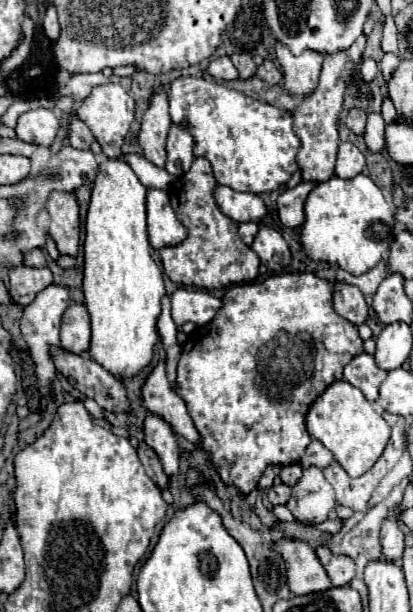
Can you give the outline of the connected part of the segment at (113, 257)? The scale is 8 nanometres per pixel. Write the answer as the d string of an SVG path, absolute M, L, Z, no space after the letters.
M105 159L99 163L99 171L91 189L91 203L87 211L85 231L85 277L83 293L85 307L91 315L91 357L103 365L115 377L133 377L151 363L153 347L157 343L157 317L161 313L161 299L165 297L163 273L151 257L151 245L147 235L147 211L145 211L147 187L137 179L129 163L123 159Z

